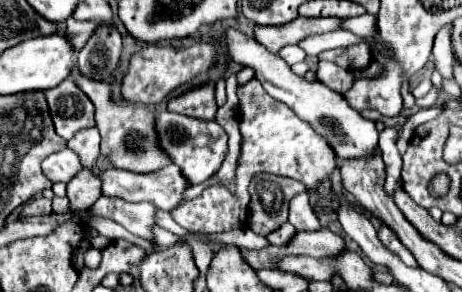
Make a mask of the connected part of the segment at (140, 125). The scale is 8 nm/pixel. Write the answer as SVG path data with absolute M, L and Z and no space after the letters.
M76 70L72 72L74 82L78 84L80 90L84 90L84 94L94 102L96 106L96 128L100 130L102 142L100 142L100 154L114 166L120 170L130 170L136 174L146 174L146 172L154 172L160 170L168 164L172 164L166 154L162 154L162 150L158 150L158 134L154 134L154 110L150 106L118 106L112 104L110 100L110 88L108 82L98 82L98 80L90 80L86 76L80 76Z

